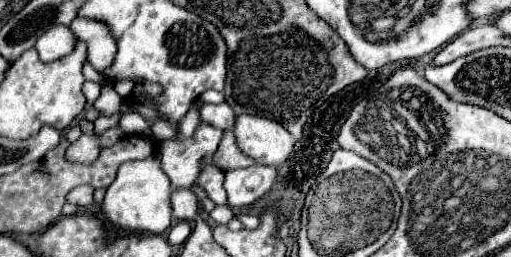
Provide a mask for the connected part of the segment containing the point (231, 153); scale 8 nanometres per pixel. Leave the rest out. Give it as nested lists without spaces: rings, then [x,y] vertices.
[[[225,130],[225,136],[217,148],[217,152],[213,154],[213,164],[225,170],[235,170],[235,168],[245,168],[245,166],[253,166],[255,160],[251,160],[247,154],[239,152],[239,146],[235,142],[235,136],[231,130]]]

